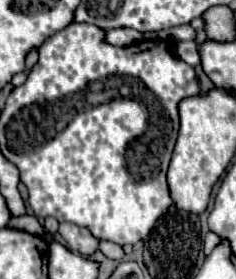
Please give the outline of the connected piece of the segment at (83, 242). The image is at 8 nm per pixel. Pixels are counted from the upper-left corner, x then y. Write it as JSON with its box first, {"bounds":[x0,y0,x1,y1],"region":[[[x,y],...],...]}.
{"bounds":[59,222,99,256],"region":[[[63,222],[63,224],[59,224],[59,234],[65,238],[69,248],[75,248],[83,256],[91,256],[99,248],[99,240],[95,240],[95,236],[91,236],[91,232],[87,228]]]}

